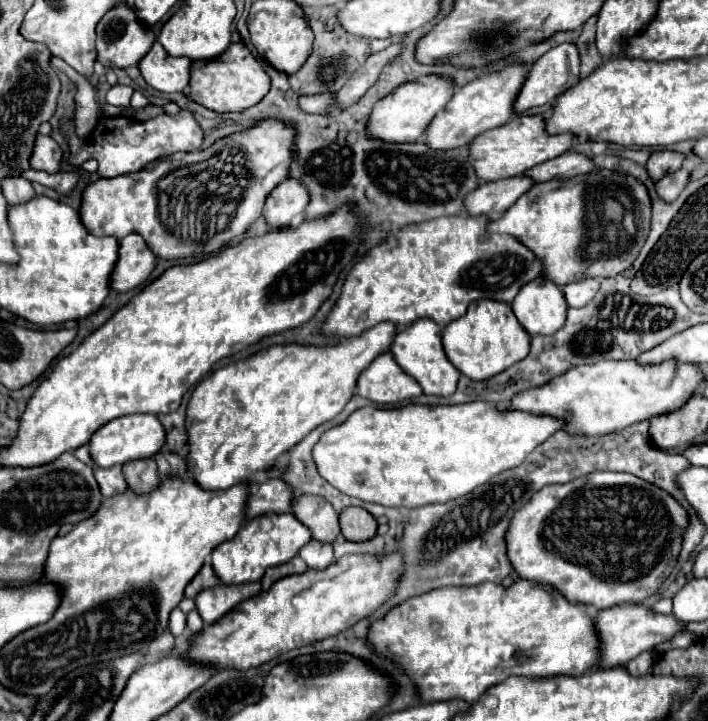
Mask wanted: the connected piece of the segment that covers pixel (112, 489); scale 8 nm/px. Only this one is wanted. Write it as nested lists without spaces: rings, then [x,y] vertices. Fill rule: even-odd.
[[[122,466],[118,468],[96,468],[94,476],[98,480],[102,496],[114,496],[126,490],[126,480],[122,476]]]

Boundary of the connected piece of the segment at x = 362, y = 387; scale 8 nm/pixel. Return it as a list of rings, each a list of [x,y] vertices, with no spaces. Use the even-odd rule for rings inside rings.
[[[390,352],[380,354],[374,364],[360,374],[356,390],[362,398],[376,404],[394,404],[422,394],[422,388],[418,388],[418,384],[414,384],[398,364],[394,364]]]

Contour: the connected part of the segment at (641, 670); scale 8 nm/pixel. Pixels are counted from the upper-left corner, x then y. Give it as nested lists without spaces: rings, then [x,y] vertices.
[[[642,652],[640,656],[636,656],[636,658],[628,664],[630,674],[642,676],[642,674],[650,672],[650,668],[652,668],[652,664],[654,664],[654,656],[656,656],[654,652]]]

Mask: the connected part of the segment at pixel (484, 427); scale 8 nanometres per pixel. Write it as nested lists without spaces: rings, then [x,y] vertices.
[[[480,400],[456,406],[364,406],[352,412],[344,424],[326,430],[314,446],[312,454],[320,476],[334,484],[334,488],[338,488],[340,492],[382,506],[416,508],[434,502],[448,502],[458,496],[470,494],[474,488],[482,486],[496,474],[522,464],[536,446],[562,430],[564,424],[566,422],[562,418],[532,412],[528,414],[522,410],[502,410],[496,404],[484,404]]]

